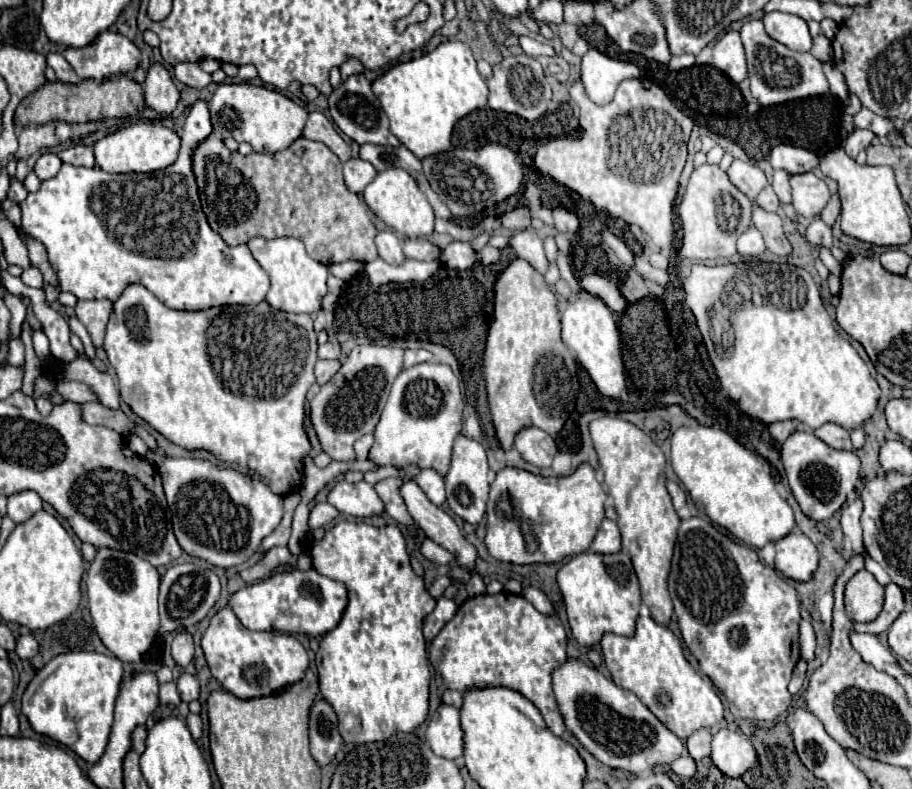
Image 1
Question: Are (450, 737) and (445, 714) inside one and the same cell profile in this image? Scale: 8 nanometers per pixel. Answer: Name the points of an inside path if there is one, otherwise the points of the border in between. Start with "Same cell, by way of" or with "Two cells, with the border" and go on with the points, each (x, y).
Same cell, by way of (455, 733)

